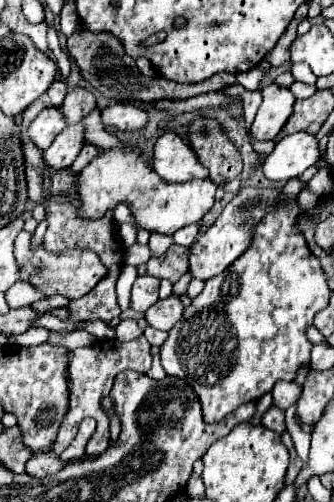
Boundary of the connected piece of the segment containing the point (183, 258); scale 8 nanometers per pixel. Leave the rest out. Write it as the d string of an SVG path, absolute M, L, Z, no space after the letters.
M173 244L163 258L151 258L137 270L141 276L149 274L155 278L167 278L171 284L175 284L187 272L187 266L189 266L189 248Z

